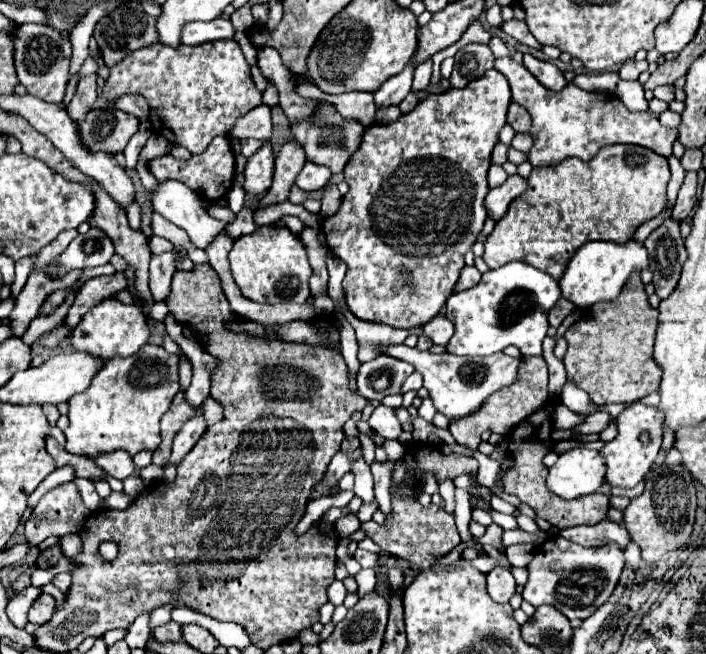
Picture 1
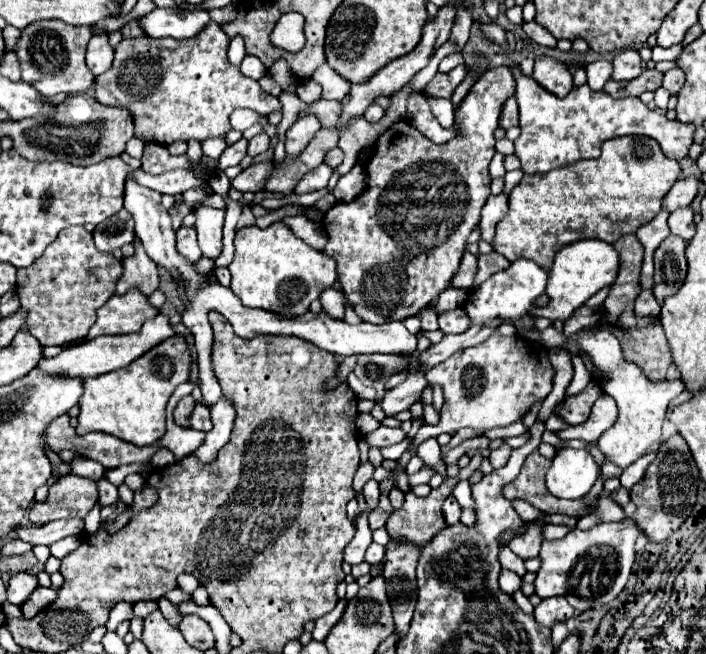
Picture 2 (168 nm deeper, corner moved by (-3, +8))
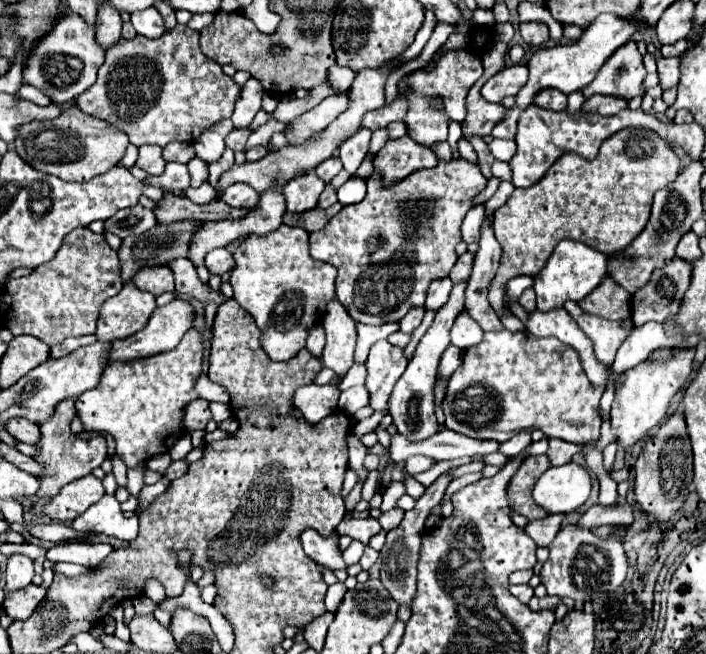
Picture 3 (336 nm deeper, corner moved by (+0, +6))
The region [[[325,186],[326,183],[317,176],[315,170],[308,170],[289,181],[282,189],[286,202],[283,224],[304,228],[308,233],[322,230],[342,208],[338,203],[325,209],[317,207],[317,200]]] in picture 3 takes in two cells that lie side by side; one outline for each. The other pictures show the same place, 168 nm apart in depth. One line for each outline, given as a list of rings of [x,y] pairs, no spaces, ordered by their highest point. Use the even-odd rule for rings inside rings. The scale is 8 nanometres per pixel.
[[[308,170],[302,176],[293,178],[282,189],[286,211],[297,213],[316,208],[325,186],[326,183],[317,176],[315,170]]]
[[[336,203],[325,209],[316,207],[312,210],[305,210],[305,212],[297,213],[286,211],[282,216],[282,222],[287,226],[298,226],[307,230],[308,233],[312,233],[322,230],[327,222],[333,218],[333,215],[341,208],[342,205]]]

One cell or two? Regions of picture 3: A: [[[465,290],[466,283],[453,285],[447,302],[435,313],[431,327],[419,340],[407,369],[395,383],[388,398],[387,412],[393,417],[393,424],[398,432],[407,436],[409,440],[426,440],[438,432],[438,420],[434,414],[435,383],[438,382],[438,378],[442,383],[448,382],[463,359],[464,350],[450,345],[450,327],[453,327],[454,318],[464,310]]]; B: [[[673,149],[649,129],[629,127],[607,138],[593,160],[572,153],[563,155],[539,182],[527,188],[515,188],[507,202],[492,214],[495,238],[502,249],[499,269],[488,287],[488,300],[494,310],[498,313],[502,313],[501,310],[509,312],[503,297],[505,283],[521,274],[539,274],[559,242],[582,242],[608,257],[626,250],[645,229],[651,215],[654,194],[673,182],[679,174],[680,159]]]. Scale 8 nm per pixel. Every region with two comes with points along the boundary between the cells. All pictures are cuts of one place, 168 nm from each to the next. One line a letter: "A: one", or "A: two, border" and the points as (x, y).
A: two, border (449, 344), (442, 352), (438, 362), (437, 372), (439, 377)
B: one

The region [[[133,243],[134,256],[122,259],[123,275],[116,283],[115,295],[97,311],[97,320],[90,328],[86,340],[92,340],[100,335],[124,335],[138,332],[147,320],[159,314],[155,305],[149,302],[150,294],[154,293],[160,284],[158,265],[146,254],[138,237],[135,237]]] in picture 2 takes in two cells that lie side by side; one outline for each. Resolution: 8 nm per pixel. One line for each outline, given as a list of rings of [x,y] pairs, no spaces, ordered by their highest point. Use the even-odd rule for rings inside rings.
[[[135,237],[133,243],[134,256],[122,259],[123,275],[116,283],[115,295],[124,294],[135,288],[150,297],[150,294],[154,293],[160,284],[158,265],[146,254],[138,237]]]
[[[132,288],[124,294],[114,295],[97,311],[97,320],[90,328],[86,340],[92,340],[100,335],[124,335],[138,332],[147,320],[159,314],[158,311],[155,305],[149,302],[149,296],[144,295],[138,289]]]

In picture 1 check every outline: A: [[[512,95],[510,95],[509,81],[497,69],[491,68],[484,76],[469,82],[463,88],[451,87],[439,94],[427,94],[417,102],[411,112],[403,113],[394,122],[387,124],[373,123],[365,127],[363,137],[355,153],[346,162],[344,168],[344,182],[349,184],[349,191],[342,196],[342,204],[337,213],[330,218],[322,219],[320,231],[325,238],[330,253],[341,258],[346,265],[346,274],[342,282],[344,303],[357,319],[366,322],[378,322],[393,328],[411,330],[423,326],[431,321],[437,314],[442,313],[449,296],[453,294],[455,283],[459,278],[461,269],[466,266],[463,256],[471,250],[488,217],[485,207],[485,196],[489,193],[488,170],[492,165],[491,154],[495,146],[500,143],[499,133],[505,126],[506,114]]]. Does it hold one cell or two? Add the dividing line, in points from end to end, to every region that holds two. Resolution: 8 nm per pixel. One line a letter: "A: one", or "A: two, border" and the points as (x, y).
A: one

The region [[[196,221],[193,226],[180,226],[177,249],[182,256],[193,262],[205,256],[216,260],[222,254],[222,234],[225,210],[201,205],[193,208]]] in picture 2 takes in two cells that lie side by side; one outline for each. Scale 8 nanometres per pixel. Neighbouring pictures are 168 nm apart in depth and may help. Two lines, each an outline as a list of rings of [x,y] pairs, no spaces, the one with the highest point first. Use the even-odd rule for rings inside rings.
[[[201,205],[193,208],[198,245],[203,256],[216,260],[222,254],[225,210]]]
[[[195,225],[193,226],[180,226],[177,235],[177,249],[182,256],[186,257],[187,260],[193,262],[198,261],[202,258],[203,254],[198,245],[198,237]]]

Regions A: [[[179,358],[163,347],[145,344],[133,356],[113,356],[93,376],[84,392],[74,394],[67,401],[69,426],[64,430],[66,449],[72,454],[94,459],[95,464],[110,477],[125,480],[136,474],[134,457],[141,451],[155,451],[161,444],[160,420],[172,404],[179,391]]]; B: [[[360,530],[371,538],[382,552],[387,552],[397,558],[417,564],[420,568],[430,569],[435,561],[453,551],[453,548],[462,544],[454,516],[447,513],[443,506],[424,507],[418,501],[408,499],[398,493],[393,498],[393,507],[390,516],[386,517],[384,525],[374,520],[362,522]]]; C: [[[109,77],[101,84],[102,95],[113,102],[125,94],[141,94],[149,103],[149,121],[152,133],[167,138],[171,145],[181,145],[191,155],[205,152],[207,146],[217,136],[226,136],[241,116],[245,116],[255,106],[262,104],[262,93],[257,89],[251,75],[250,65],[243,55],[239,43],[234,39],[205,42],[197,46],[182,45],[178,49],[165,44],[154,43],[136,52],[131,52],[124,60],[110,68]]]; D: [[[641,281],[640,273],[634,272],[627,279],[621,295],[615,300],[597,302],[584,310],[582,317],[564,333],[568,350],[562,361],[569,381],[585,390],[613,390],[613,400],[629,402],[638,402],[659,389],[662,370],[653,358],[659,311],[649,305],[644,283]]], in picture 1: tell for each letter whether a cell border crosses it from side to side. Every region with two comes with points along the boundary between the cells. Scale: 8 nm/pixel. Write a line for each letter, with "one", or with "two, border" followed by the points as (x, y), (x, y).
A: two, border (133, 457), (127, 451), (116, 449), (93, 458)
B: one
C: one
D: one

